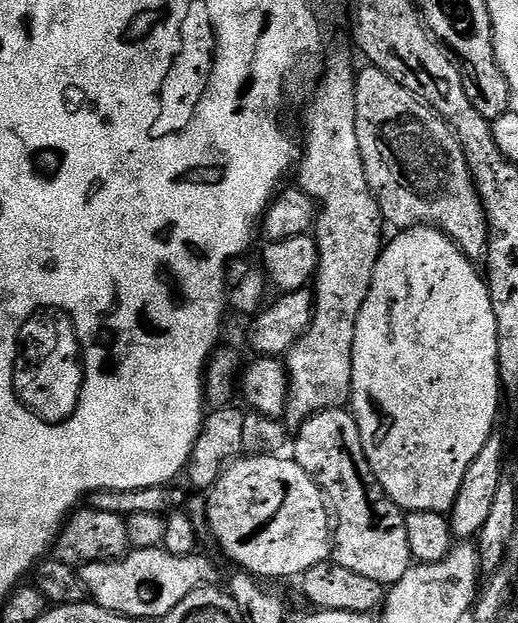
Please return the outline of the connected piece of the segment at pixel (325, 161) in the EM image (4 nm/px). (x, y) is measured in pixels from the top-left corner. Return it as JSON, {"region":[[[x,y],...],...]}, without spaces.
{"region":[[[335,53],[327,61],[327,70],[323,73],[323,82],[319,85],[319,90],[315,93],[315,98],[307,105],[307,114],[303,117],[303,133],[307,136],[307,142],[302,142],[301,156],[297,161],[297,173],[299,169],[298,188],[303,189],[315,201],[319,210],[315,219],[313,236],[319,248],[319,269],[315,273],[313,282],[313,312],[311,315],[311,326],[305,331],[305,335],[296,345],[285,355],[285,368],[287,370],[287,412],[285,421],[288,426],[298,427],[314,413],[320,413],[326,409],[337,409],[346,406],[351,400],[351,355],[353,353],[353,335],[357,327],[357,319],[361,307],[365,303],[365,295],[371,286],[373,271],[377,267],[379,254],[383,252],[385,236],[383,237],[384,222],[381,220],[379,204],[375,202],[375,197],[371,193],[369,183],[365,179],[365,167],[361,163],[361,151],[357,147],[357,131],[355,130],[355,79],[357,76],[356,66],[351,66],[351,61],[343,53]]]}

